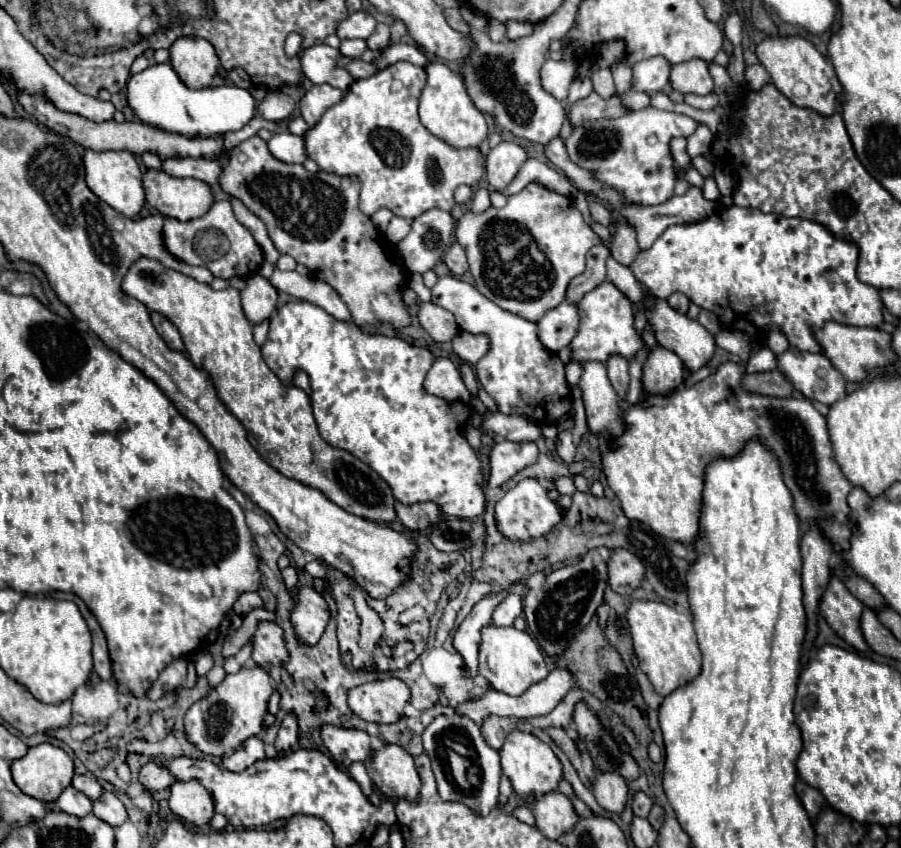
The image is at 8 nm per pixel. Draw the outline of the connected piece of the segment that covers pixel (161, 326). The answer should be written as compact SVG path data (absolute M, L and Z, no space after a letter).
M150 313L150 317L152 317L152 323L154 323L154 327L156 327L156 331L162 335L162 339L168 343L168 347L170 349L176 349L176 351L184 351L184 343L182 343L182 337L180 337L180 333L178 333L178 329L164 317L164 315L160 315L160 313Z

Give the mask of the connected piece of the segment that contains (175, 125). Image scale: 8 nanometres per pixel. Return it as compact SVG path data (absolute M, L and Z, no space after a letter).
M156 63L142 73L132 75L128 81L128 105L142 119L142 123L188 137L196 133L202 137L216 137L226 131L238 131L254 117L256 111L256 99L248 89L222 85L194 91L180 81L170 63Z

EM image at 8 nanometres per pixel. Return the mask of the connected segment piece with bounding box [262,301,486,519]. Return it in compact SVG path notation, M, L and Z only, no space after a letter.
M298 301L286 303L272 315L268 341L262 345L262 357L286 385L292 385L294 369L304 369L308 373L314 419L320 425L322 439L370 465L392 487L394 497L402 505L434 501L446 515L460 519L474 519L484 513L486 497L482 461L464 437L470 407L462 401L452 403L428 395L422 389L426 371L434 363L434 355L426 347L410 345L400 337L366 333L350 321L336 325L336 319L322 307Z

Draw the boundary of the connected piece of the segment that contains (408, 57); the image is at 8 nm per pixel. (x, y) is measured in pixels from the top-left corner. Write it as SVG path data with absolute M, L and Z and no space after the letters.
M388 45L386 49L380 51L380 55L376 59L372 59L372 65L378 65L380 69L396 63L396 61L410 61L418 67L424 67L428 63L426 55L412 45Z

